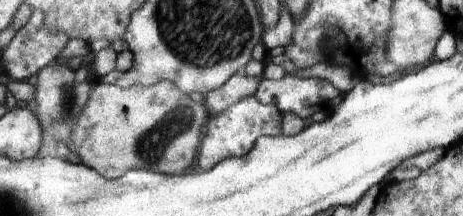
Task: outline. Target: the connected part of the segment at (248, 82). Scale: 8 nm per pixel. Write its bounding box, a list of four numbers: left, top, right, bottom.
[202,74,257,114]

